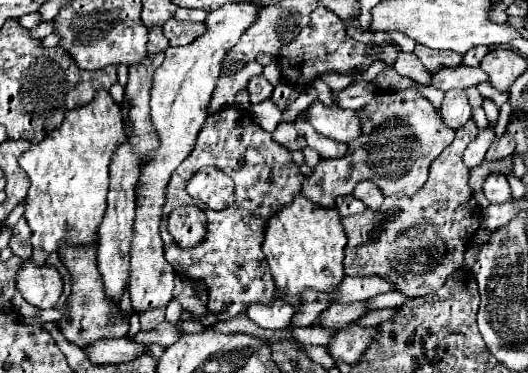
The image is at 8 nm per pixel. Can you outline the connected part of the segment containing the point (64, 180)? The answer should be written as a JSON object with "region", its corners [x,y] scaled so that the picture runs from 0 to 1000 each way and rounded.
{"region":[[[188,244],[169,282],[131,298],[112,346],[104,346],[78,383],[63,389],[55,405],[47,405],[36,421],[36,442],[51,464],[55,491],[59,491],[51,534],[47,534],[47,587],[63,619],[59,694],[66,705],[85,710],[89,684],[100,673],[112,673],[116,651],[157,657],[165,668],[188,662],[188,625],[184,619],[188,619],[188,598],[195,592],[195,576],[203,560],[206,442],[210,442],[218,405],[233,383],[237,383],[237,351],[233,351],[229,287],[214,271],[206,244]]]}

